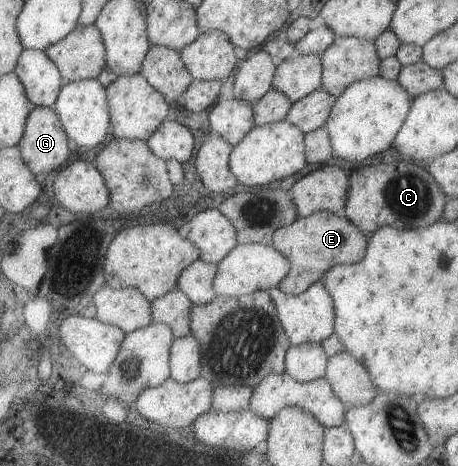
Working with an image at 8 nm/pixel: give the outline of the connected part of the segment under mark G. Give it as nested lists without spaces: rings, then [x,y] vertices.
[[[37,107],[29,117],[19,147],[24,163],[38,176],[53,171],[57,174],[57,169],[71,157],[73,145],[54,109]]]

